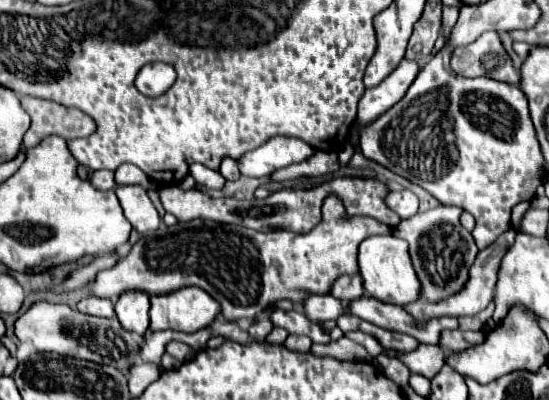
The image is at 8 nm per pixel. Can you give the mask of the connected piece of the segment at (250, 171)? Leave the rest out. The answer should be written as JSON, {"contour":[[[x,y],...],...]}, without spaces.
{"contour":[[[272,137],[256,151],[244,153],[238,159],[238,169],[248,177],[264,177],[292,163],[306,161],[314,149],[298,137]]]}

